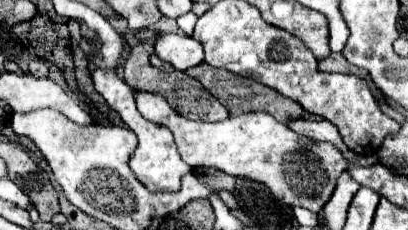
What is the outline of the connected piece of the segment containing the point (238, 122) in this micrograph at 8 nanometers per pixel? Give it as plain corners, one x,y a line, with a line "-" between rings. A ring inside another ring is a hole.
135,91
135,101
139,113
145,119
171,129
181,159
189,167
213,167
235,177
259,181
271,189
275,199
287,205
299,205
319,213
329,201
337,177
349,167
345,155
333,143
313,141
309,137
297,135
285,123
279,123
265,111
227,117
219,123
203,123
181,117
169,107
165,97
157,93

